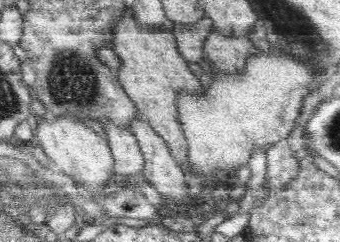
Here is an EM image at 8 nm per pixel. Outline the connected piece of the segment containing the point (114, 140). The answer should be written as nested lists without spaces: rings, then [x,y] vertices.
[[[107,123],[105,130],[107,135],[104,137],[111,148],[114,171],[119,178],[140,175],[145,161],[137,138],[128,129],[113,126],[112,123]]]

